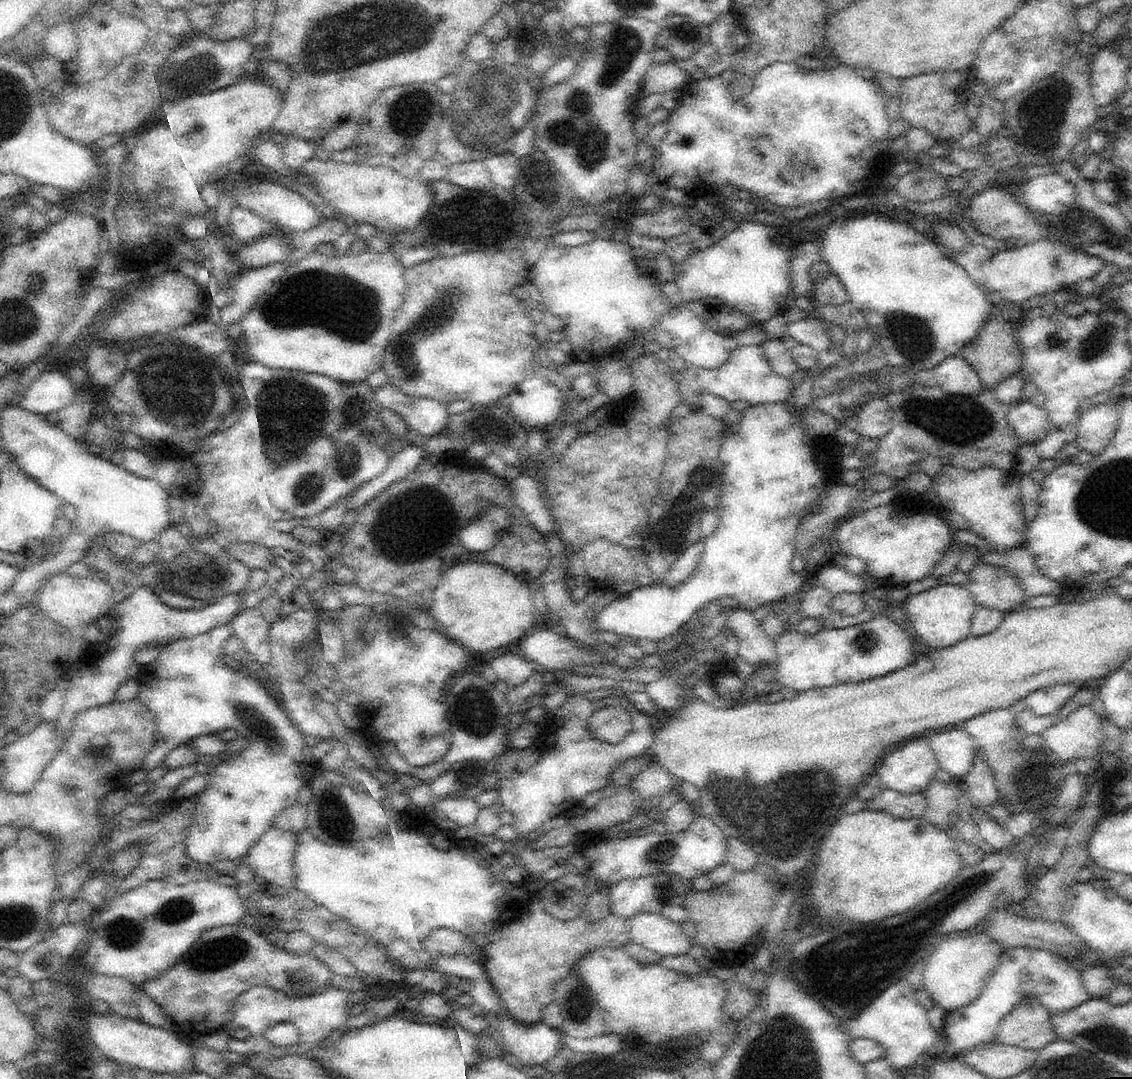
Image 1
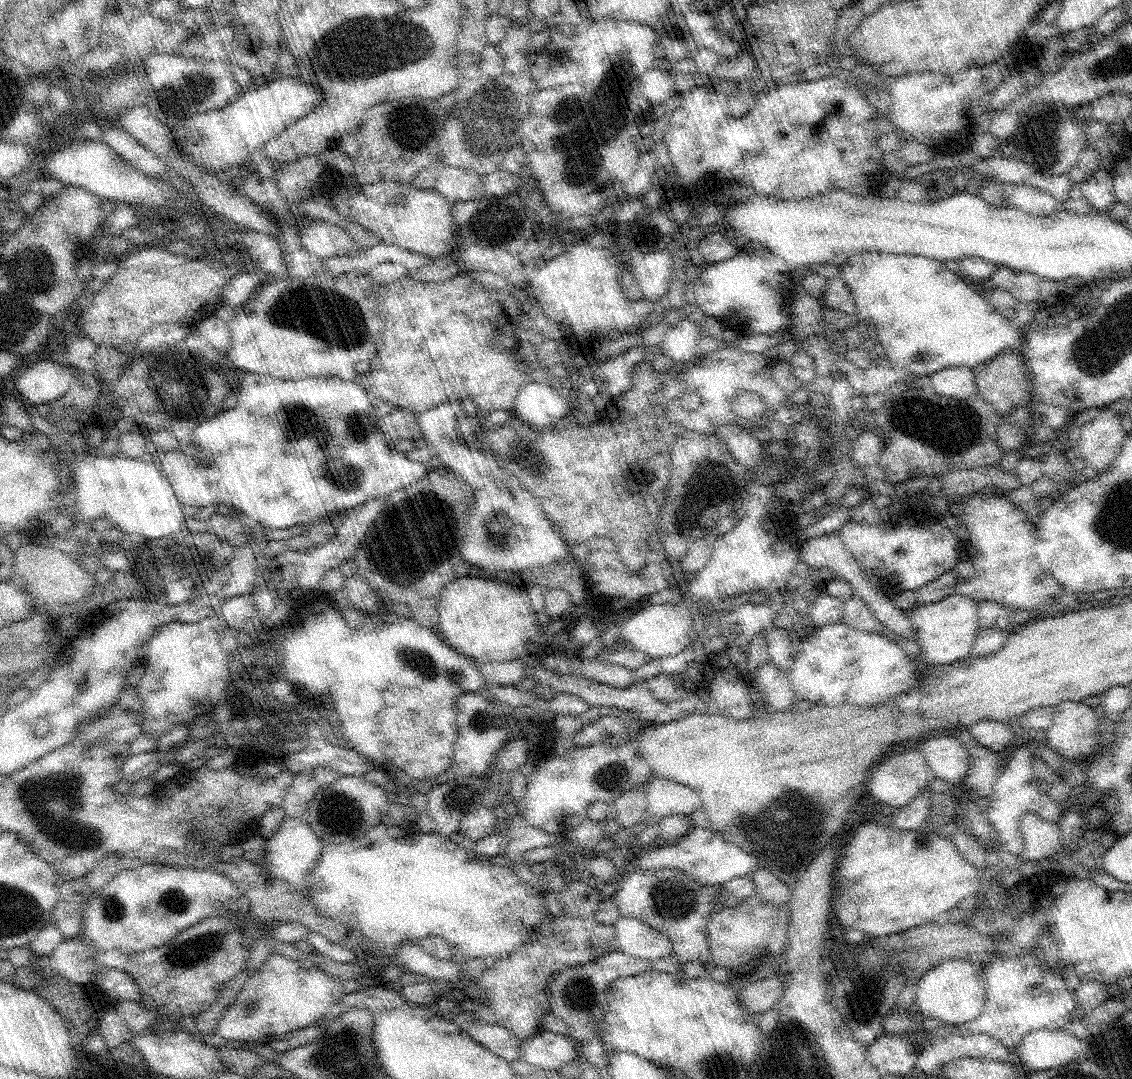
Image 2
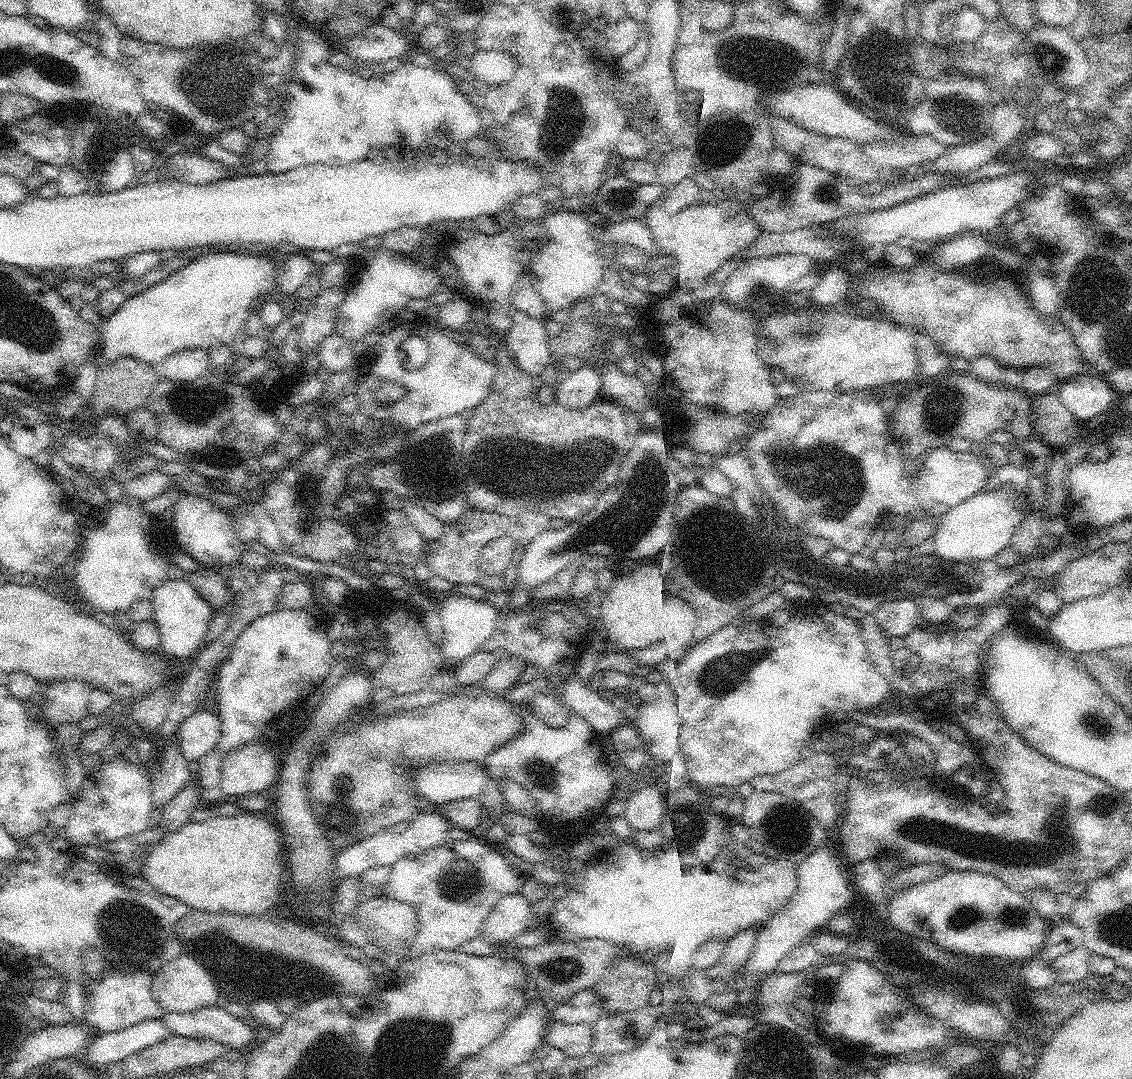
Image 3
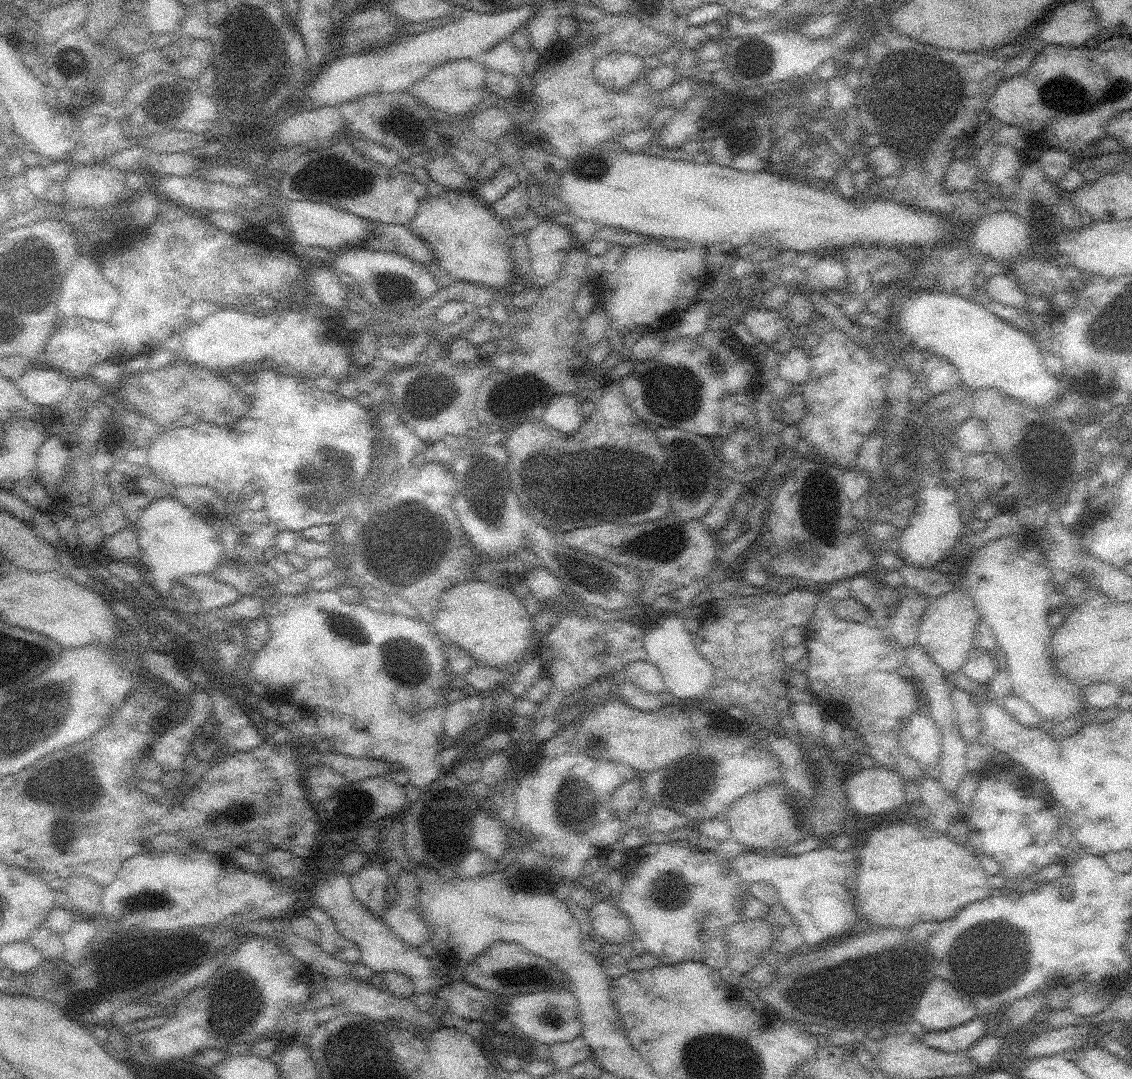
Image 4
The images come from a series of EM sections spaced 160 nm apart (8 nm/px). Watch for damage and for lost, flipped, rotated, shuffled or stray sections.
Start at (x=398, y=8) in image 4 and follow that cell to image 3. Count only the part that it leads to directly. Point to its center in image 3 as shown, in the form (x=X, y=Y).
(x=713, y=14)

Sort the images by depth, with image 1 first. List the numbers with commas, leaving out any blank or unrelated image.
1, 2, 3, 4

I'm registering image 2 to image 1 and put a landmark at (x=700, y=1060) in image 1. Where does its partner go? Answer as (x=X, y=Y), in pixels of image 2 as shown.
(x=704, y=1072)

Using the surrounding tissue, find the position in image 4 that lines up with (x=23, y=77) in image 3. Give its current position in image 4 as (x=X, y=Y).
(x=1109, y=91)

